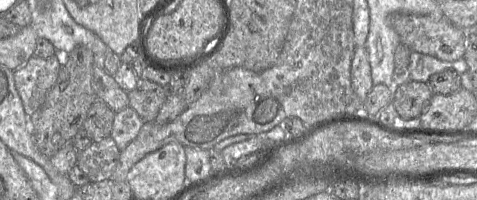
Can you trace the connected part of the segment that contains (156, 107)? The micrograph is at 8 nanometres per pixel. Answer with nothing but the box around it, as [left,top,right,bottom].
[128,78,169,123]

